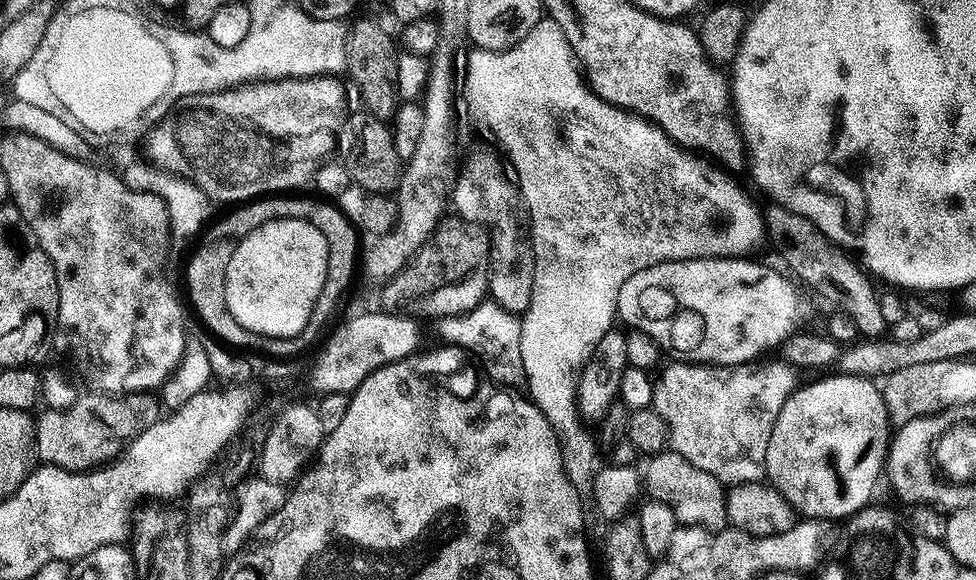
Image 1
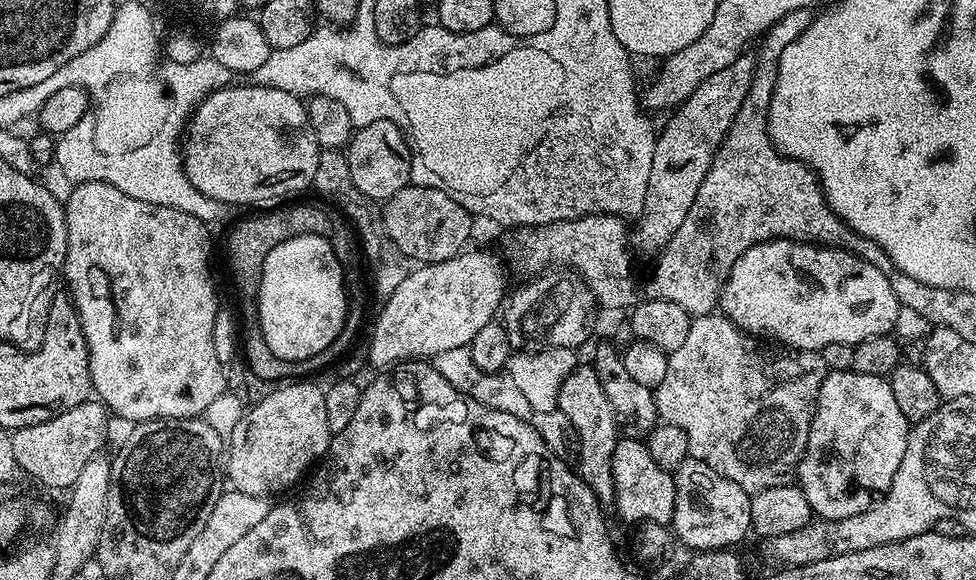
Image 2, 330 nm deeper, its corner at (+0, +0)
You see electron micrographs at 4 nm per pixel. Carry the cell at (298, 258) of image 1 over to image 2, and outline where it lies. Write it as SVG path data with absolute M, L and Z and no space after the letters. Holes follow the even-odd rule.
M302 234L286 238L286 242L278 242L278 246L274 246L270 254L266 254L266 262L262 262L260 267L256 314L266 343L278 358L298 360L323 352L343 330L348 307L349 295L346 291L344 268L339 264L327 235Z

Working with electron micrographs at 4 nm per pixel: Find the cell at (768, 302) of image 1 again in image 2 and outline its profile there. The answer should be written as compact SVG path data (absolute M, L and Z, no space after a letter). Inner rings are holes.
M781 238L764 240L740 255L738 262L734 262L728 281L724 283L719 307L723 315L733 320L744 332L767 338L781 346L815 352L830 346L830 342L855 345L871 336L889 335L898 318L900 303L894 290L890 290L886 274L853 252Z

